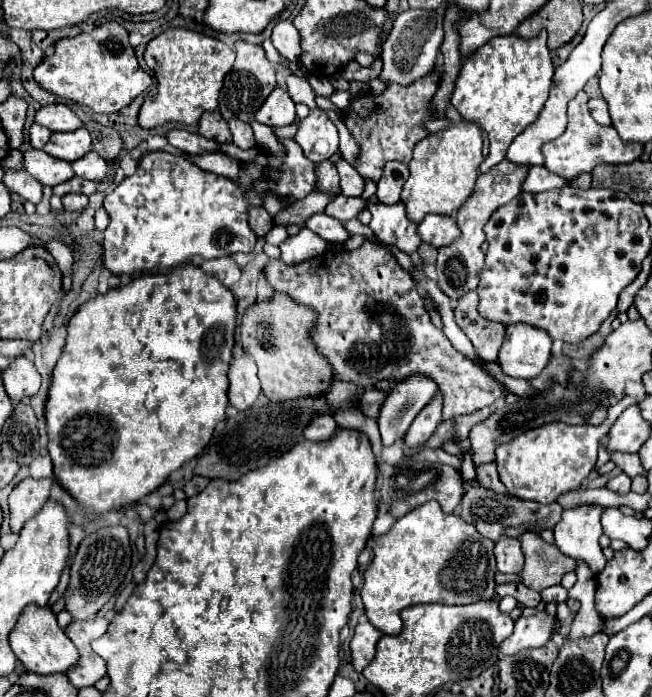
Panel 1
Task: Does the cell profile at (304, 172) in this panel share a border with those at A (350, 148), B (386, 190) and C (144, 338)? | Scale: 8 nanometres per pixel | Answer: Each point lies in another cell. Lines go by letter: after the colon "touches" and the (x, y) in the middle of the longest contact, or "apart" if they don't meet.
A: apart
B: apart
C: touches (154, 271)

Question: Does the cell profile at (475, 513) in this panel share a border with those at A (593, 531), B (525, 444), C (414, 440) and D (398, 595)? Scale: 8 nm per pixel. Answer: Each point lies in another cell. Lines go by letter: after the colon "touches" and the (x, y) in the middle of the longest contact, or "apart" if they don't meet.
A: touches (559, 520)
B: touches (532, 501)
C: apart
D: touches (475, 527)

